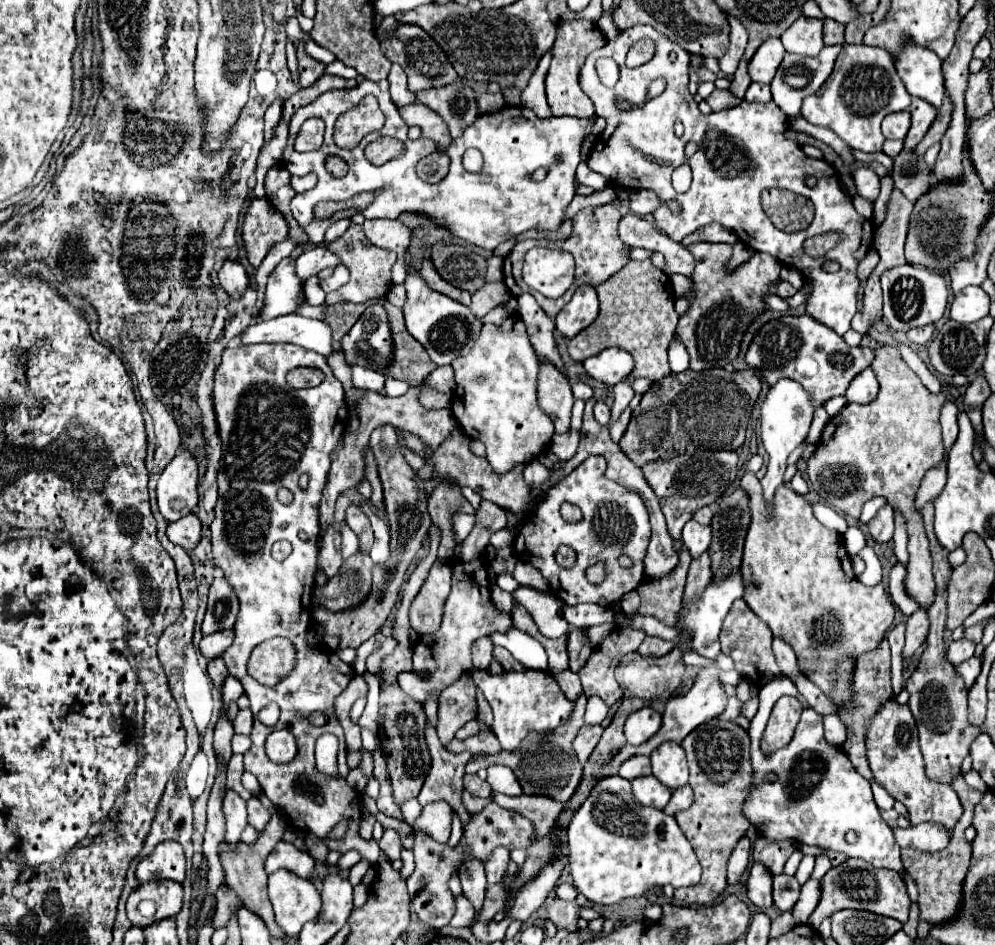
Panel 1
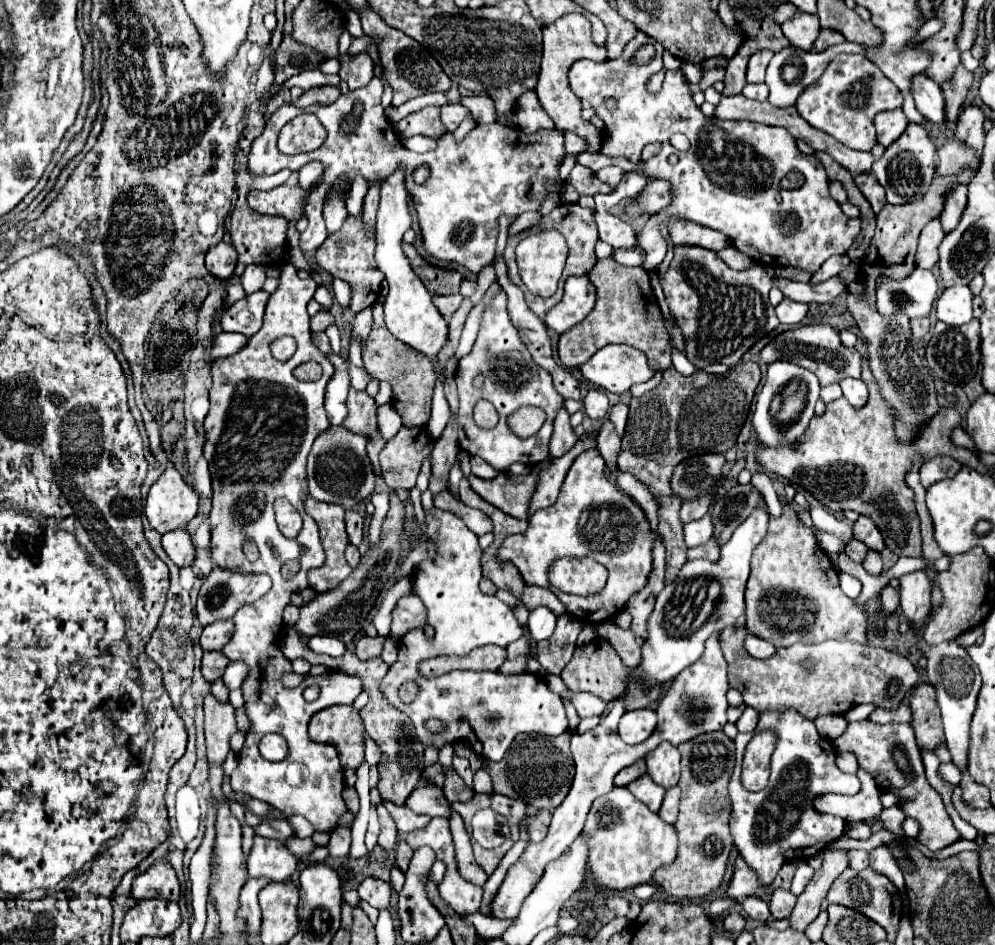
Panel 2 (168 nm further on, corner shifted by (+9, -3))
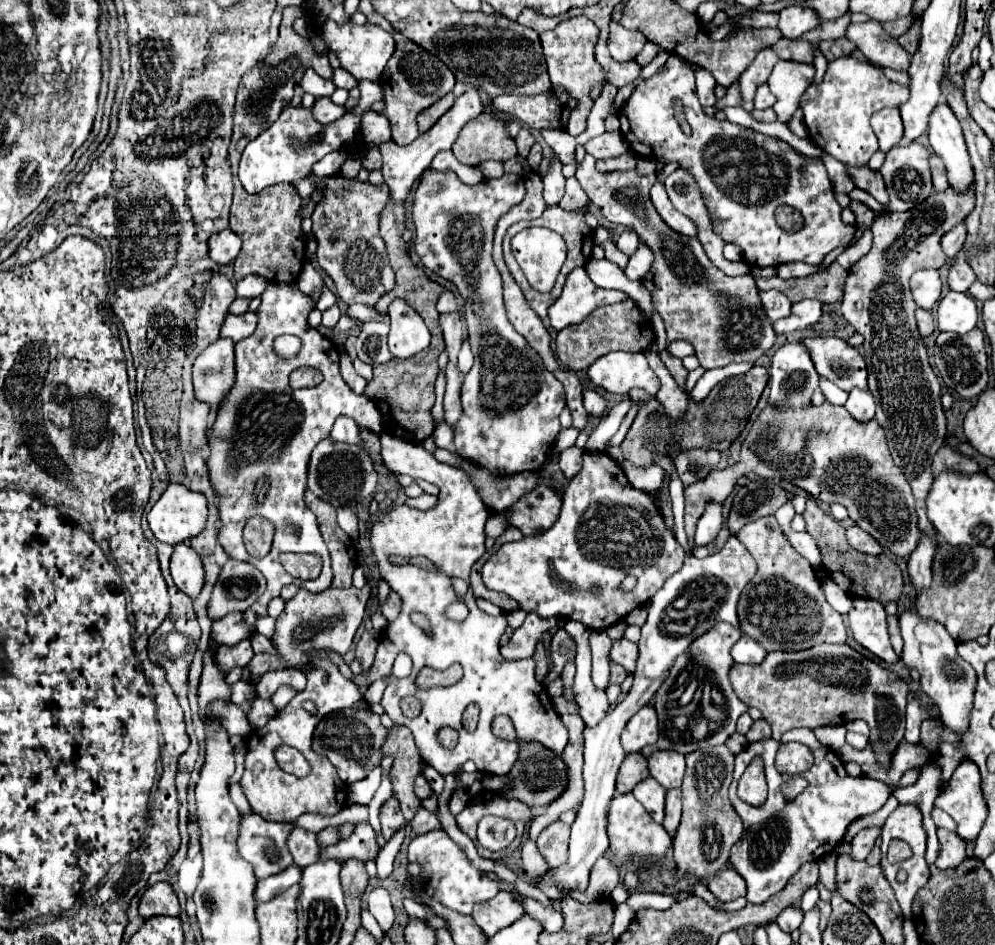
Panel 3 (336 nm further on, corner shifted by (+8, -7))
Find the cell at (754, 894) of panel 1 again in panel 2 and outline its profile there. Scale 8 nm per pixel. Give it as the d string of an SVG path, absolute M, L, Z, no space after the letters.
M750 896L750 898L744 898L742 908L744 908L744 912L746 912L750 918L754 918L754 920L768 922L768 918L770 918L768 904L766 904L760 896Z

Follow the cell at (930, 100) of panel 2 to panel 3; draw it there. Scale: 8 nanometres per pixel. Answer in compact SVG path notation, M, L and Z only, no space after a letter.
M939 104L929 118L929 144L945 162L949 186L957 190L957 194L967 194L975 182L975 172L963 140L961 124L947 104Z

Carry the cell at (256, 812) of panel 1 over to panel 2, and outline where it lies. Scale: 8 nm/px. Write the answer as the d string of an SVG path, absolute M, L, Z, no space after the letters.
M262 820L258 826L254 826L254 832L264 838L274 838L280 842L294 836L294 832L286 820Z

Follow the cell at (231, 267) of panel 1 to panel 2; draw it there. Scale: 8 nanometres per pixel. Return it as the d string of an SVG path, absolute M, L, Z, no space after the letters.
M220 242L216 246L212 246L206 254L206 268L208 272L218 278L218 280L228 280L234 274L234 266L236 266L236 250L234 246Z

